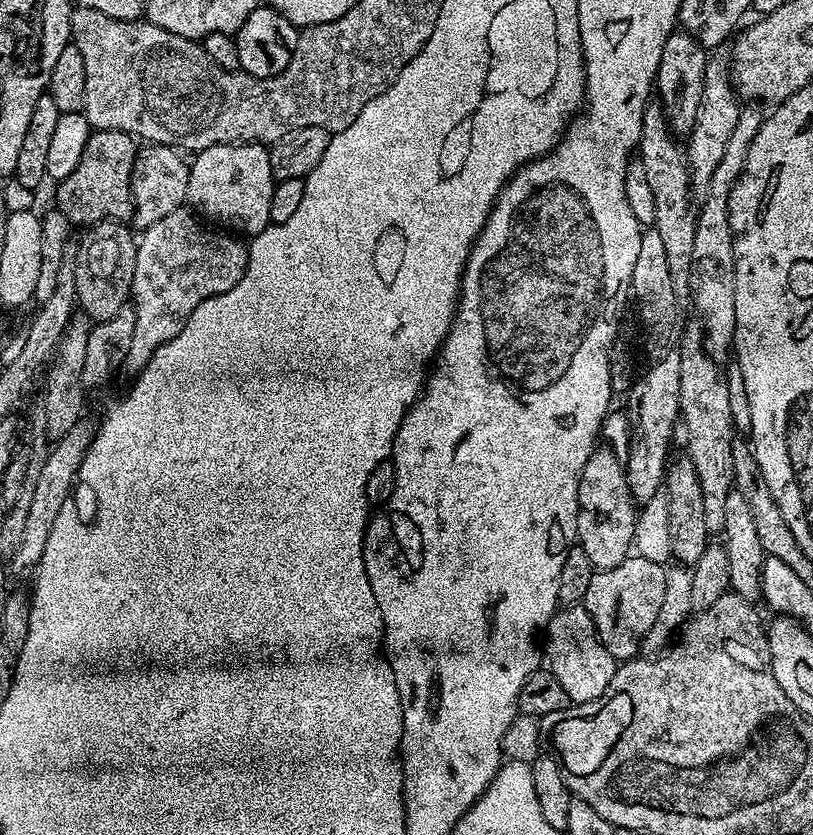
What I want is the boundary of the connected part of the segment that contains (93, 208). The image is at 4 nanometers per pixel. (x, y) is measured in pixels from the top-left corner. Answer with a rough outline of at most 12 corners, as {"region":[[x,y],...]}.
{"region":[[96,130],[55,185],[69,225],[127,221],[138,144]]}

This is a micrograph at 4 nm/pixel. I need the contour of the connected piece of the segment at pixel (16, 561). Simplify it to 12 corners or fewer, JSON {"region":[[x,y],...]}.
{"region":[[84,422],[49,450],[16,572],[35,569],[92,444]]}

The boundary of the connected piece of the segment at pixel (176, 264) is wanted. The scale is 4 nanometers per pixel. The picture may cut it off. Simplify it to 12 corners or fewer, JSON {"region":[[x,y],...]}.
{"region":[[177,210],[143,229],[126,361],[144,368],[248,244]]}

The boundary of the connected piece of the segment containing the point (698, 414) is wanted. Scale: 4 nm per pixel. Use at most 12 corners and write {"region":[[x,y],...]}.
{"region":[[692,322],[679,415],[710,534],[735,485],[728,385]]}

